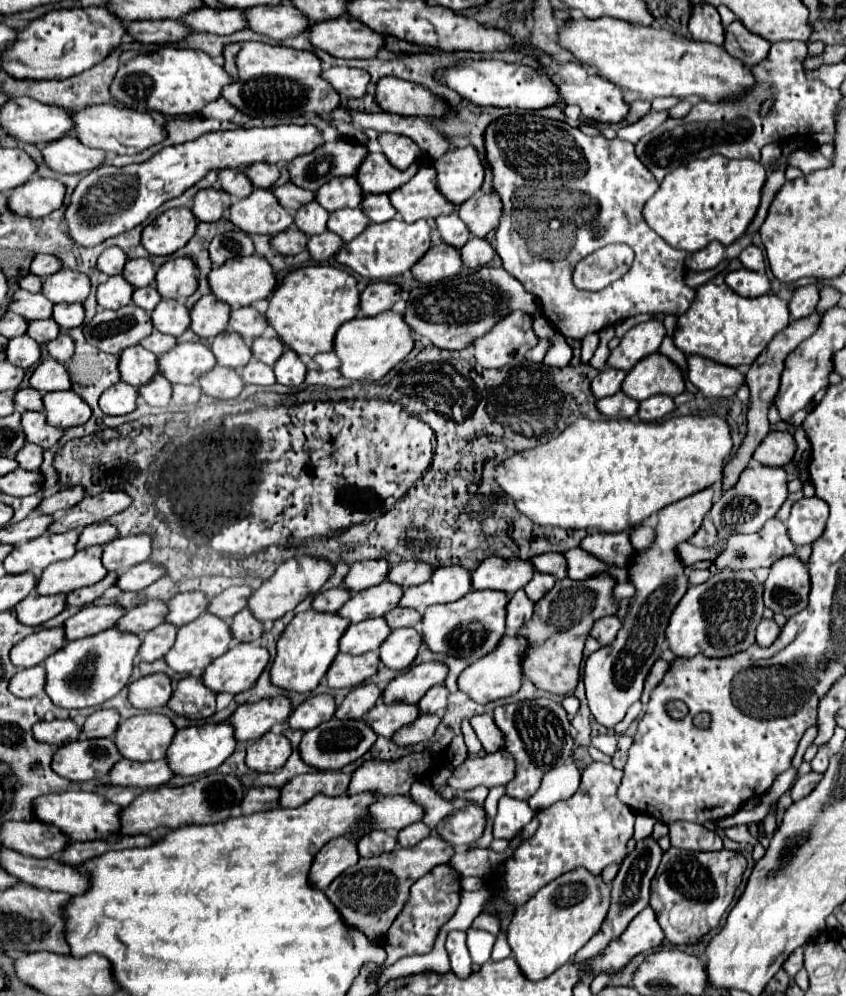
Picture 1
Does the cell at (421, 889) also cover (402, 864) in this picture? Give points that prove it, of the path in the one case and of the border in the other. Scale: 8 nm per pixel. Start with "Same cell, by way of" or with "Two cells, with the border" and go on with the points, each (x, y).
Two cells, with the border (384, 940), (390, 926), (400, 915), (406, 900), (408, 900), (412, 884), (428, 874), (432, 868), (449, 863)

